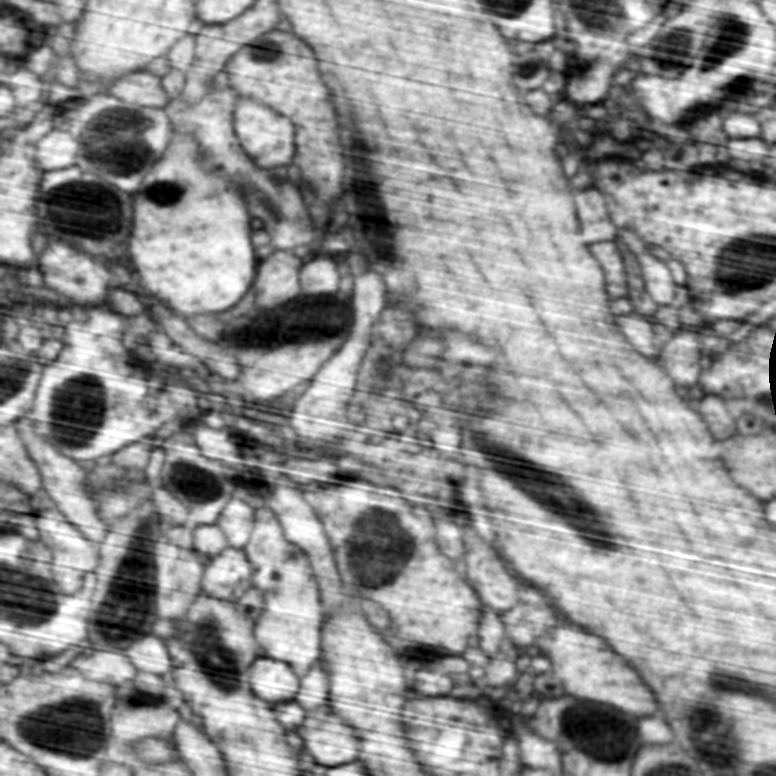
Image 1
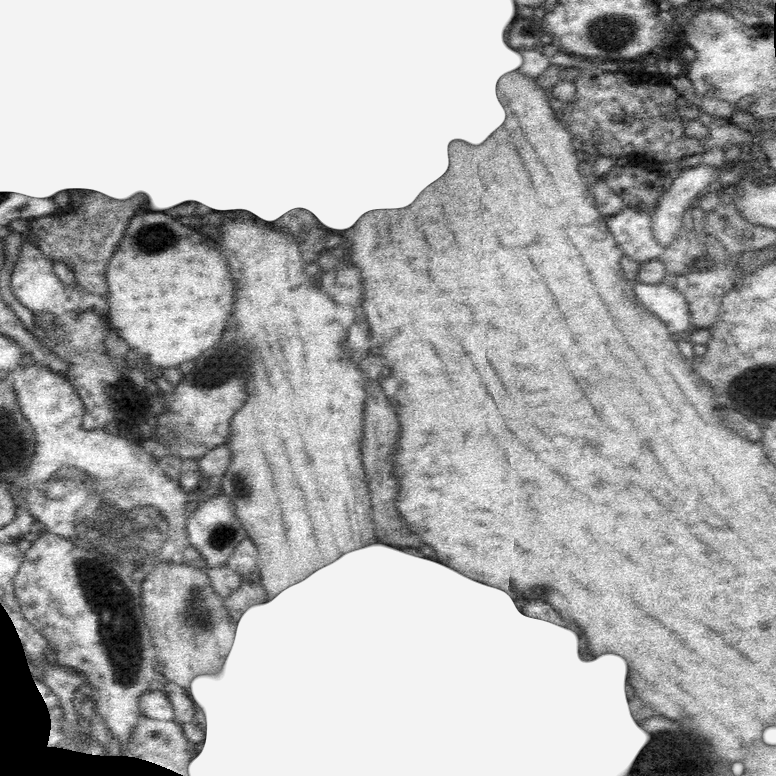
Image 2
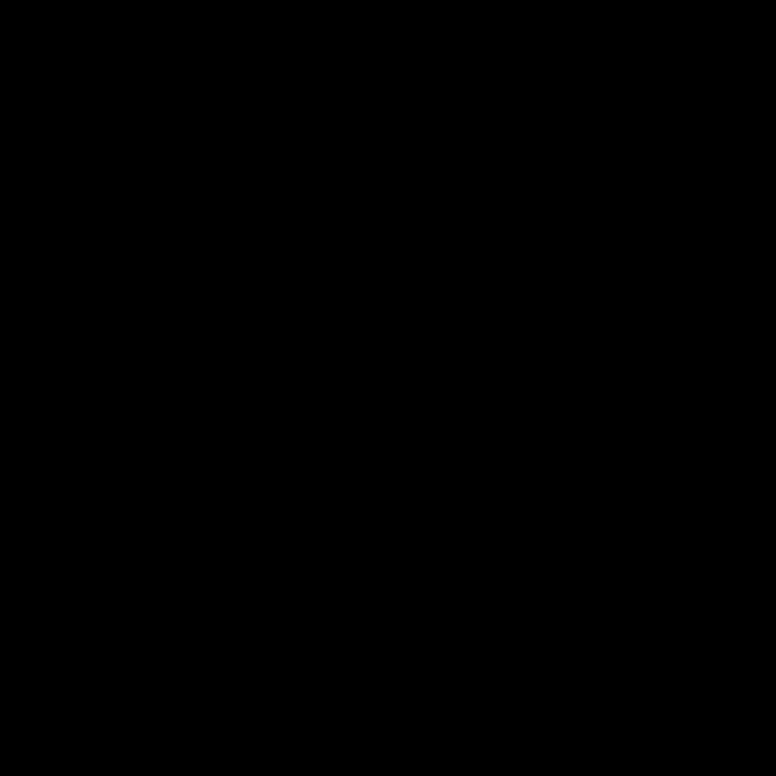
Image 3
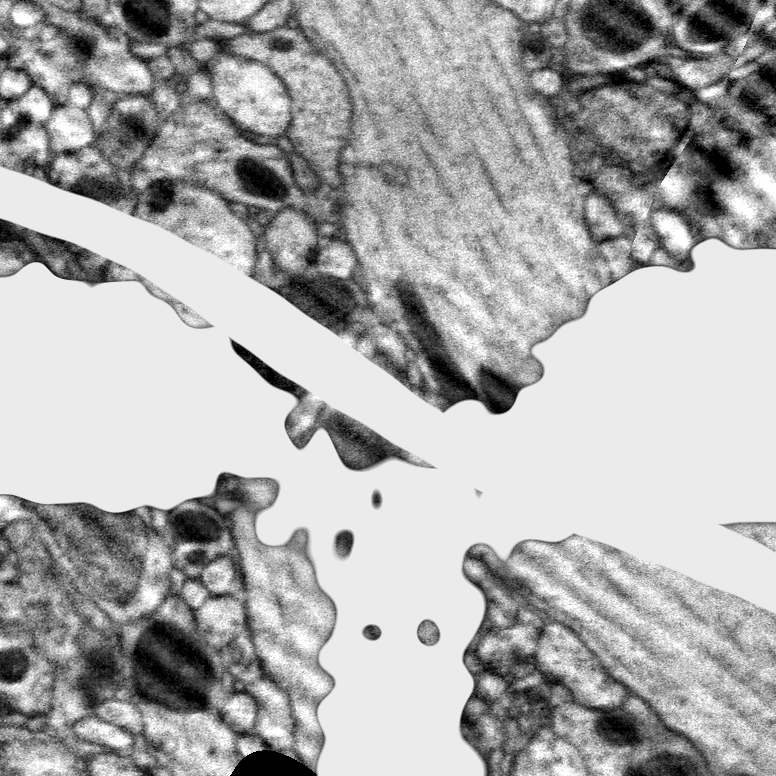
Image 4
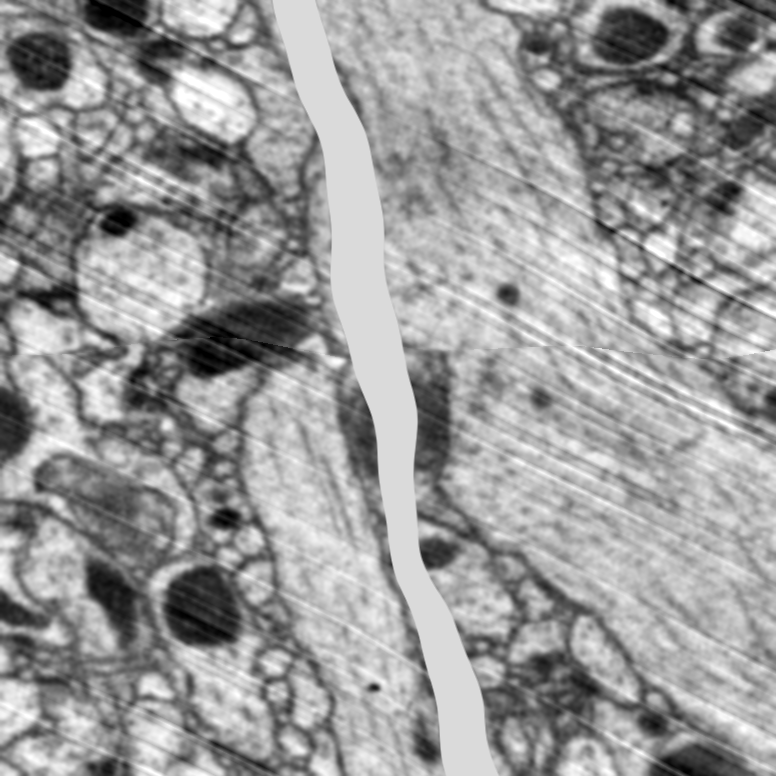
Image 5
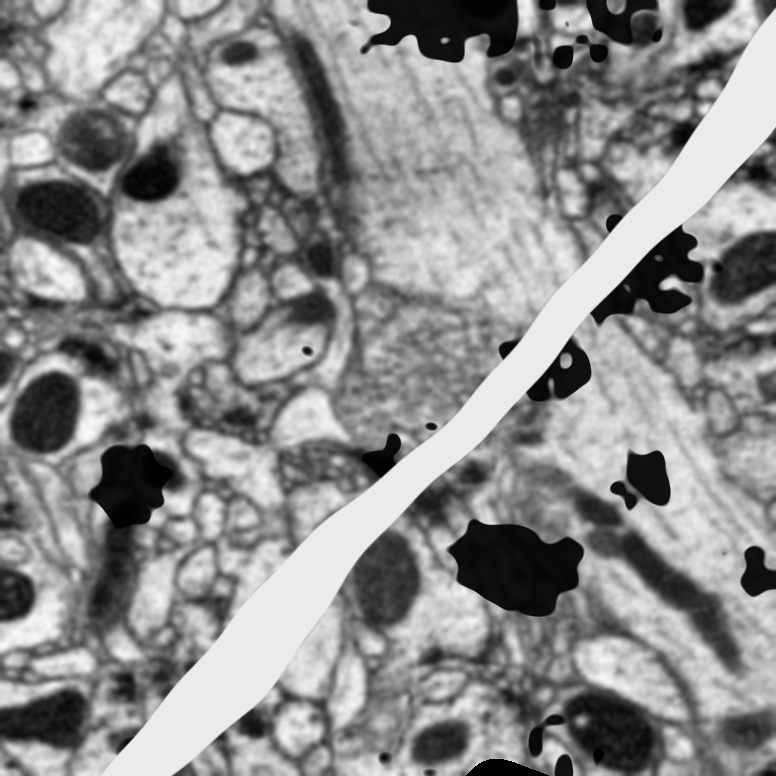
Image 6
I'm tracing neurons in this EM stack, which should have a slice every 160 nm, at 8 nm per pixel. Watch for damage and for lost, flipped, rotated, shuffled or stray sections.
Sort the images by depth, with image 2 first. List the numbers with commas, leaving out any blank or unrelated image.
2, 5, 4, 1, 6

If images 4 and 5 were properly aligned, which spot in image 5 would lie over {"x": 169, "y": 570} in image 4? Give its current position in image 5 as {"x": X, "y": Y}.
{"x": 196, "y": 533}

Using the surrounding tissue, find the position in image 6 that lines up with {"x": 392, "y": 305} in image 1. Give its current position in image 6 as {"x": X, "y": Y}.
{"x": 370, "y": 303}

